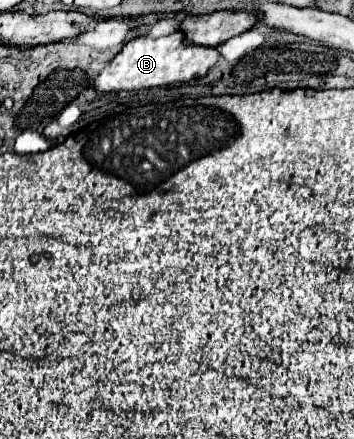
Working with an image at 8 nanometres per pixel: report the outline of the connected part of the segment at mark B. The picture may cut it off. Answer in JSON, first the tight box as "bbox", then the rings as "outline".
{"bbox":[95,31,219,93],"outline":[[[175,31],[167,37],[137,37],[129,41],[117,57],[101,71],[95,79],[95,91],[113,93],[113,91],[137,91],[151,87],[165,87],[171,83],[185,83],[197,77],[205,77],[207,71],[217,63],[219,53],[211,47],[187,45],[185,37]]]}

